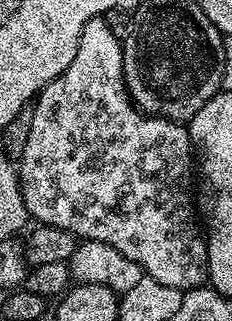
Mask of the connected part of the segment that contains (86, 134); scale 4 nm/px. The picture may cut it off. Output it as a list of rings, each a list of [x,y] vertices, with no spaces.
[[[106,18],[90,19],[81,29],[81,41],[77,45],[77,54],[69,61],[69,69],[59,75],[53,82],[43,88],[34,100],[35,112],[31,115],[31,128],[27,131],[27,140],[23,143],[23,156],[17,159],[19,188],[27,206],[28,216],[40,224],[56,226],[68,230],[80,240],[101,241],[113,245],[117,253],[129,257],[142,269],[144,276],[159,281],[161,285],[172,286],[181,292],[191,291],[194,287],[204,286],[207,278],[207,241],[197,218],[197,203],[193,198],[193,148],[190,130],[182,122],[174,119],[160,119],[157,115],[144,115],[135,106],[131,94],[127,91],[127,80],[123,77],[124,44],[109,29]]]

